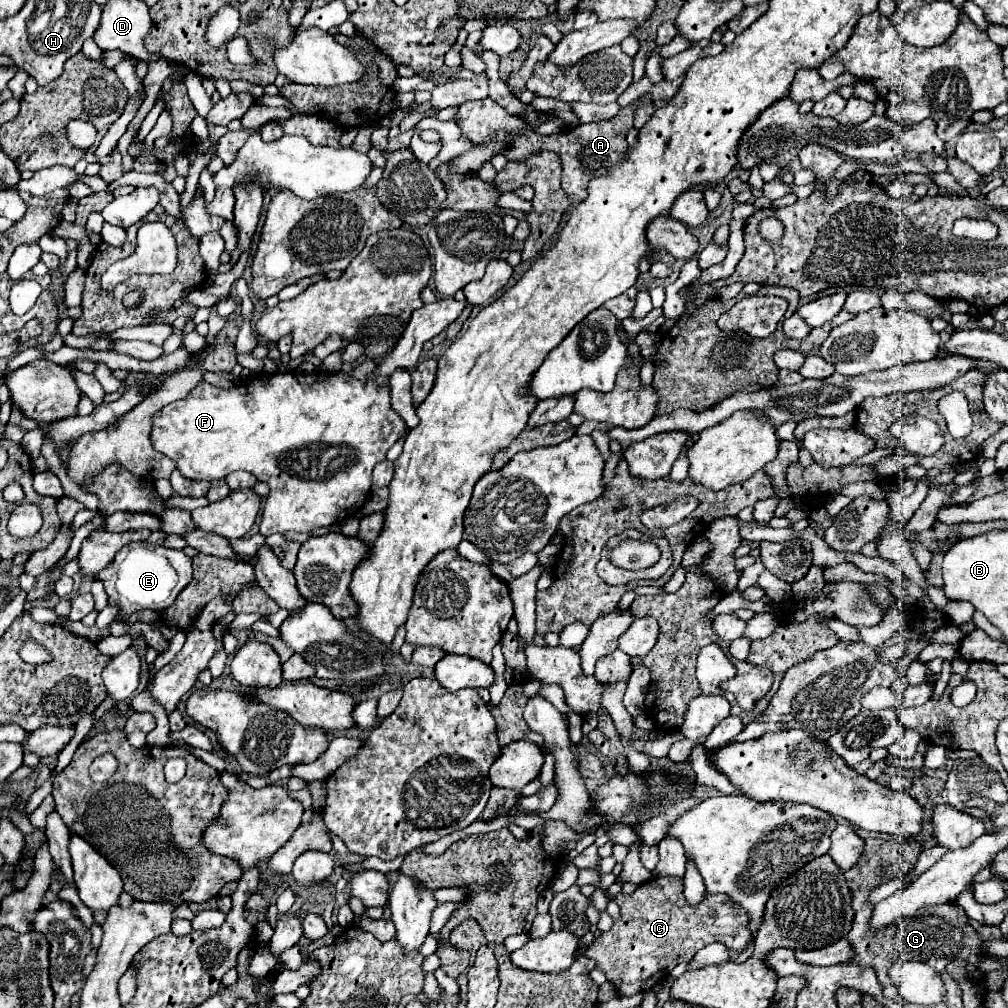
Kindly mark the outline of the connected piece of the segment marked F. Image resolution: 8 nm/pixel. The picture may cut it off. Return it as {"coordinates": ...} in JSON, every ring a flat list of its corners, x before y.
{"coordinates":[[262,373,230,389,200,381,184,399,166,405,152,417,150,439,156,451,176,461,176,469,186,479,216,481,234,469,242,469,264,481,270,487,270,495,264,505,260,533,268,537,272,533,308,533,318,527,330,527,360,511,370,493,374,465,386,459,388,449,404,431,402,417,390,407,390,389,380,389,374,383,374,375,368,377,368,383,362,383,354,375,350,381,340,373]]}

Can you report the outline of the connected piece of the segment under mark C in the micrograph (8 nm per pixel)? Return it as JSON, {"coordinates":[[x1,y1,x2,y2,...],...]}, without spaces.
{"coordinates":[[652,877,630,895,618,893,614,901,620,907,618,921,614,921,610,931,600,933,596,943,590,945,590,949,586,949,584,955,596,961,596,965,606,973,614,989,622,995,636,995,652,989,656,983,662,983,678,963,688,963,698,949,710,943,724,943,730,951,742,953,752,941,748,913,738,903,732,903,732,899,728,899,726,895,706,893,704,901,700,901,698,905,690,905,682,893,682,879]]}

